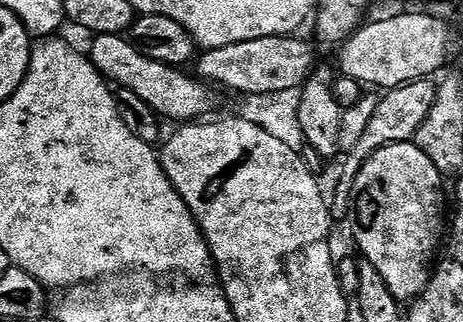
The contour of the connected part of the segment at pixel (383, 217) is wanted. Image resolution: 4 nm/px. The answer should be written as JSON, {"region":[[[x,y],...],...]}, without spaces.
{"region":[[[414,142],[393,143],[376,149],[374,153],[363,163],[363,168],[357,173],[356,181],[352,185],[351,202],[350,202],[350,218],[355,218],[355,227],[353,226],[353,243],[359,251],[363,250],[362,258],[367,260],[376,267],[377,273],[384,279],[384,285],[388,287],[391,293],[399,301],[414,300],[420,291],[427,288],[428,278],[433,270],[433,264],[437,259],[437,248],[439,243],[439,230],[444,230],[445,219],[443,223],[443,183],[444,176],[440,175],[438,169],[433,165],[433,161],[429,161],[429,157]]]}

